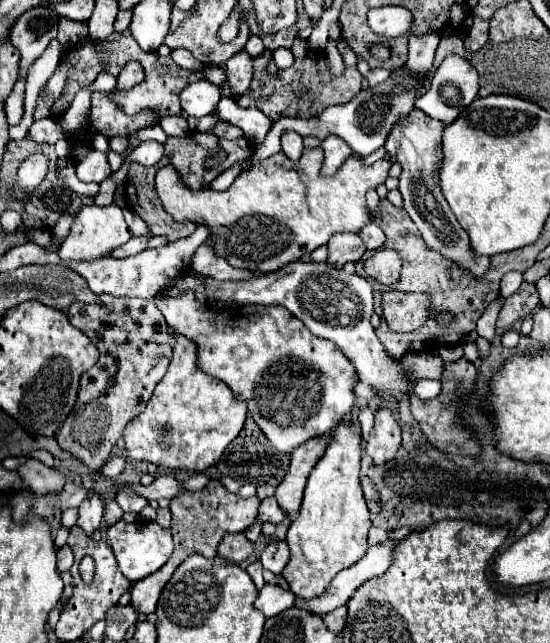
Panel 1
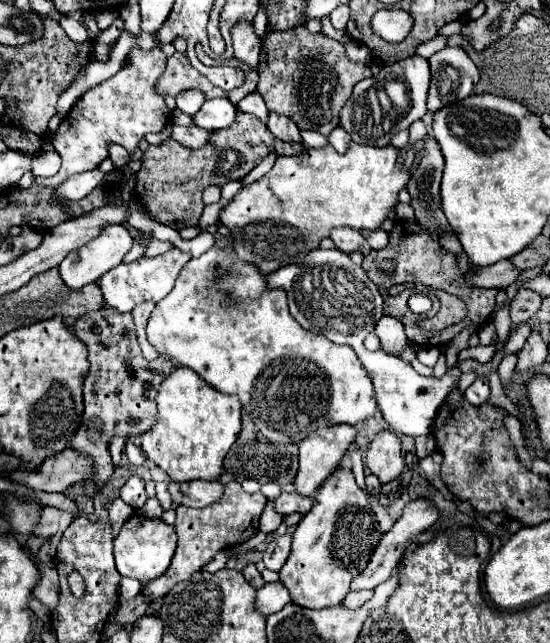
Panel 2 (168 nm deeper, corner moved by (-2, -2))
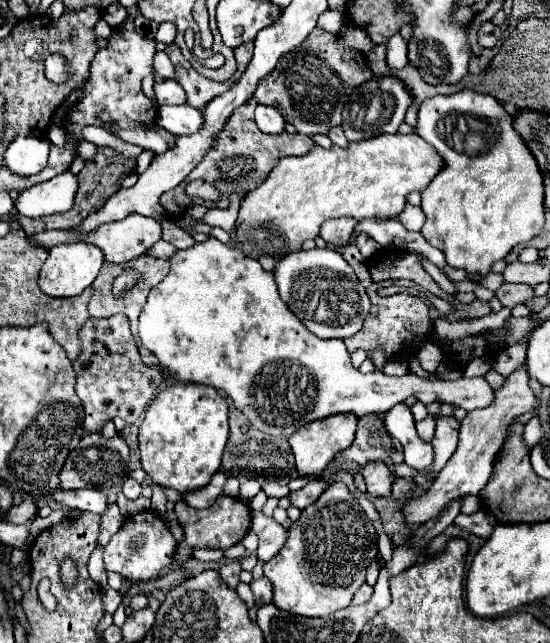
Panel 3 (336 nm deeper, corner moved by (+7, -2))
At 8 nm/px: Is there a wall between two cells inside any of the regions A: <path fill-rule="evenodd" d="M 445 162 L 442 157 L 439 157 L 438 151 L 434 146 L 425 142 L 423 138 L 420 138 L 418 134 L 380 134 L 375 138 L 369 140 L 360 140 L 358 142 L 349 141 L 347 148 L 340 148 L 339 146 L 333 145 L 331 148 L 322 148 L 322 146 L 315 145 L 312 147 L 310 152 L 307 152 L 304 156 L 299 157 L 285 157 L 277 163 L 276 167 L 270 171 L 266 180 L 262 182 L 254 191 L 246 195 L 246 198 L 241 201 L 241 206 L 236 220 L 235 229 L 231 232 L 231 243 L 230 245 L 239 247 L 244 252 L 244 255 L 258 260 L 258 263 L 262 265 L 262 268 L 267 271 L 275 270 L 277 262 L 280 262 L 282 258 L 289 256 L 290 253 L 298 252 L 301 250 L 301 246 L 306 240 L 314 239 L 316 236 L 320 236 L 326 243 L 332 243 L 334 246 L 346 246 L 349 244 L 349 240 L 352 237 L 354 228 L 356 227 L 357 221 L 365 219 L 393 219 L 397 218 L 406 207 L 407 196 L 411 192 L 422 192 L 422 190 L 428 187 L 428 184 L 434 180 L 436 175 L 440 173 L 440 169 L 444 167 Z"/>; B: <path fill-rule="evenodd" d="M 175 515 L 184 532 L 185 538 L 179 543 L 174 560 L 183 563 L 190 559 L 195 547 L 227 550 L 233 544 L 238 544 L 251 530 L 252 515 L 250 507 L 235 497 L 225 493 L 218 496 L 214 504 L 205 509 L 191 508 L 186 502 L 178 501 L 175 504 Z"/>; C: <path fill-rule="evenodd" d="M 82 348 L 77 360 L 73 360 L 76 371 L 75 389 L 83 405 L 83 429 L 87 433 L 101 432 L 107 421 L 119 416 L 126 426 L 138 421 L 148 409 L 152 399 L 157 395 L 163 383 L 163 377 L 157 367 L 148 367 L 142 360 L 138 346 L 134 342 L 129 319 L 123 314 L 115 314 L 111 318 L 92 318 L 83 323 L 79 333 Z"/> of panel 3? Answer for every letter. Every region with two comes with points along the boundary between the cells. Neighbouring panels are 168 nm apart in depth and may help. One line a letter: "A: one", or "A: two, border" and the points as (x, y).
A: two, border (356, 221), (351, 216), (346, 215), (328, 218), (321, 225), (318, 232), (319, 235)
B: one
C: one

